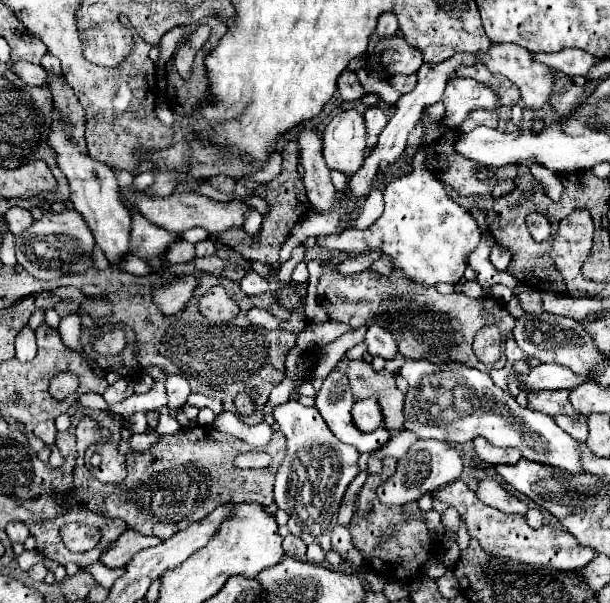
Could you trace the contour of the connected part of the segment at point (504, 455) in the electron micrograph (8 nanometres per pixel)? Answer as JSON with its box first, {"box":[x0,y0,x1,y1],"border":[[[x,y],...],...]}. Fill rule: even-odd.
{"box":[474,438,522,464],"border":[[[476,438],[474,450],[480,456],[480,460],[486,462],[486,464],[516,464],[522,458],[520,450],[492,446],[486,438]]]}

